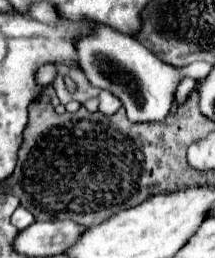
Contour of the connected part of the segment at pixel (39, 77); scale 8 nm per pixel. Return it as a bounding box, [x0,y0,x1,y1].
[36,67,56,85]

